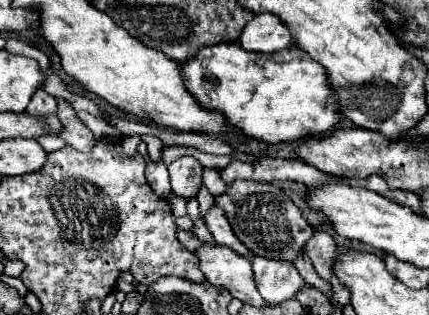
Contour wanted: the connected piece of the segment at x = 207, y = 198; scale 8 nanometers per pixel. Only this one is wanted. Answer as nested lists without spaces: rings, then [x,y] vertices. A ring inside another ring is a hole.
[[[200,185],[198,195],[196,195],[196,201],[200,203],[200,217],[204,217],[204,213],[208,211],[208,207],[212,207],[212,205],[214,205],[214,197],[208,193],[206,185]]]

